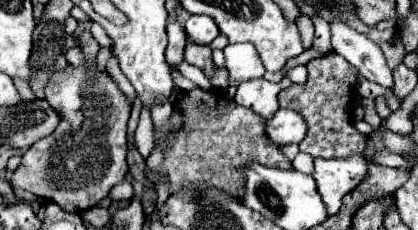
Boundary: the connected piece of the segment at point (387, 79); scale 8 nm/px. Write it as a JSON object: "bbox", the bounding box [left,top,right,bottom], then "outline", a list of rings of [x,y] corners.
{"bbox":[330,20,394,90],"outline":[[[340,20],[330,24],[330,30],[332,30],[332,46],[336,54],[344,56],[370,82],[376,82],[392,90],[392,84],[394,84],[392,70],[388,68],[382,50],[372,40],[348,28]]]}

